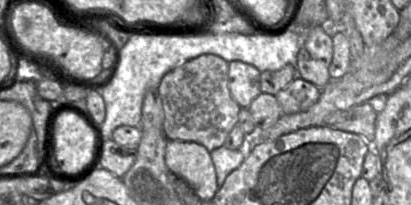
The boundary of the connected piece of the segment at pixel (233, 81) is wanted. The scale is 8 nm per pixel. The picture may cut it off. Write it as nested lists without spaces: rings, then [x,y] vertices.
[[[242,61],[229,62],[229,89],[233,99],[241,108],[249,107],[261,94],[261,71]]]

